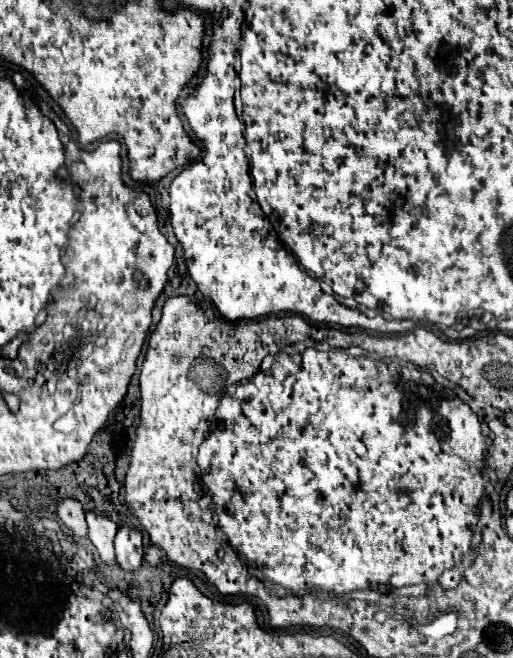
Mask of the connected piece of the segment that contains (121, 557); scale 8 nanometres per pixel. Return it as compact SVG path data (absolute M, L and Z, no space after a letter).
M120 526L114 544L116 544L116 562L124 570L132 572L132 570L140 568L144 552L142 552L142 534L138 528Z

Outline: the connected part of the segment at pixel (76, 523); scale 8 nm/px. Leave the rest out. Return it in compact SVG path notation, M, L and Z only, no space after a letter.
M66 498L58 504L58 516L60 520L76 534L76 536L86 536L88 528L86 528L86 520L84 520L84 508L78 500L74 498Z

